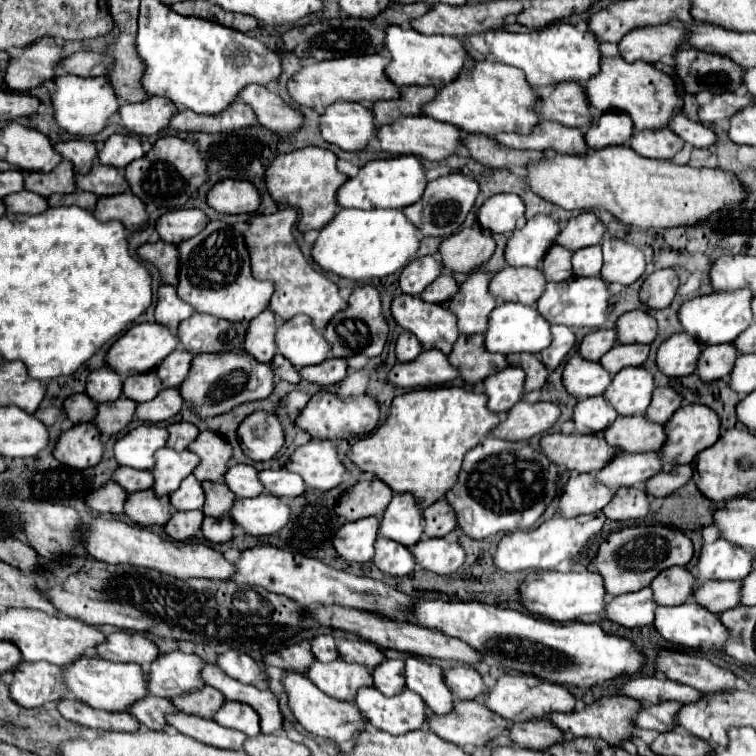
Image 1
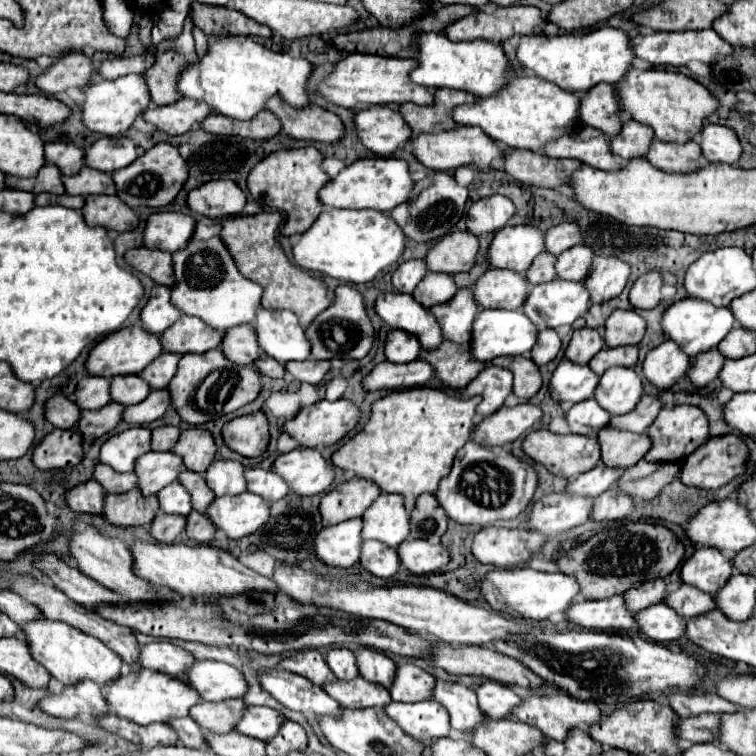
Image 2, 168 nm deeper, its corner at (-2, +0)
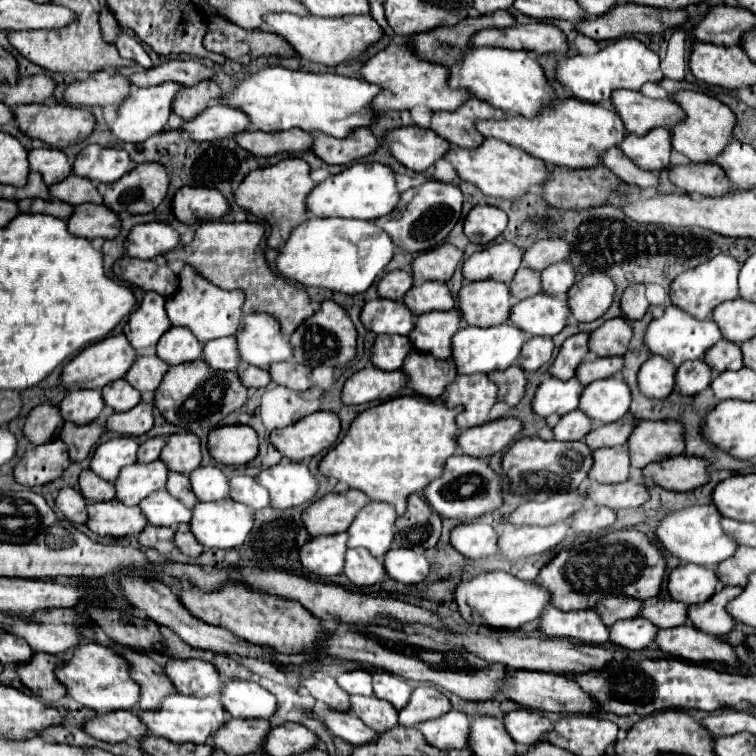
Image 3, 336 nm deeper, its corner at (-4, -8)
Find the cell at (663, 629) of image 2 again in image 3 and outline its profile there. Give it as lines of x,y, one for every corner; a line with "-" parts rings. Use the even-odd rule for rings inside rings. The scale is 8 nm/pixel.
640,616
610,626
610,642
628,650
644,650
656,636
656,626

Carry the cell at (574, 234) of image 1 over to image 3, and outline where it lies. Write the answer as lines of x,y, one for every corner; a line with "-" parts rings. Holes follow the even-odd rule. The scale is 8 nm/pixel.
540,240
524,252
522,264
530,270
542,272
550,264
566,260
568,252
570,252
570,246
566,240

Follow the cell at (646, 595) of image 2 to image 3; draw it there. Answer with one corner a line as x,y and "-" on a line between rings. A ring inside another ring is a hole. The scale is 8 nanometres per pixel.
604,596
598,600
598,608
594,608
606,626
612,626
616,620
636,618
642,608
640,600
628,598
628,596

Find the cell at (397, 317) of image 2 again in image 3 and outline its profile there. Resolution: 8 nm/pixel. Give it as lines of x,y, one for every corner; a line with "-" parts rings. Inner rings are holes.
376,298
364,304
360,320
366,330
374,334
402,334
408,336
414,328
414,314
402,304
386,298

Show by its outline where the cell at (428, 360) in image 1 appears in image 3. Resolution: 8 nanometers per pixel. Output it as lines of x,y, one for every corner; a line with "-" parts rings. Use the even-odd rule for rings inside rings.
364,368
354,372
342,386
344,404
366,404
374,400
384,400
396,396
404,388
406,376
400,370
386,372
380,368

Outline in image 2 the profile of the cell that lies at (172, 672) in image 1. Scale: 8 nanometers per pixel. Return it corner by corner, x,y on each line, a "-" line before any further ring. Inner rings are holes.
196,660
188,668
186,682
200,692
202,700
228,700
246,694
244,676
230,664
216,660

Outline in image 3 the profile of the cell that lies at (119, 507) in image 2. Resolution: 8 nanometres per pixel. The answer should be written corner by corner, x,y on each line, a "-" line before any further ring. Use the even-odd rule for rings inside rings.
118,500
88,502
86,526
98,536
138,536
148,524
138,506
124,506

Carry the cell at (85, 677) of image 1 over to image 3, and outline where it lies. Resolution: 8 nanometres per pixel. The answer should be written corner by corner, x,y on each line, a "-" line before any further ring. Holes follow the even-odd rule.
182,694
168,696
162,702
162,708
158,712
138,710
138,716
152,734
168,738
178,744
184,744
184,742
206,744
212,740
212,734
226,722
226,710
222,708
222,702
216,696
210,696
210,698
194,698
194,696
182,696

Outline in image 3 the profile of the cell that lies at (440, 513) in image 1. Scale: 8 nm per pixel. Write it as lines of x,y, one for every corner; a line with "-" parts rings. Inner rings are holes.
414,492
408,498
408,508
404,516
398,516
398,524
394,526
396,532
392,548
410,548
416,552
424,552
436,546
442,530
442,520
428,506
428,502

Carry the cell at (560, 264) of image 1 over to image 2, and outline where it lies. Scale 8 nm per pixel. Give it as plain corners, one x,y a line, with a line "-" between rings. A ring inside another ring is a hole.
542,252
540,256
536,256
536,260
532,262
532,266
526,272
526,278
530,284
542,284
542,282
552,282
556,278
556,256
552,256
550,252

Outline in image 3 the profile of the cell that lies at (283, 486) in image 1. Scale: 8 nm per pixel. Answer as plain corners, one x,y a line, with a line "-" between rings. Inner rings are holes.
244,474
230,478
230,498
250,506
250,510
262,510
270,504
266,488
258,486
252,476

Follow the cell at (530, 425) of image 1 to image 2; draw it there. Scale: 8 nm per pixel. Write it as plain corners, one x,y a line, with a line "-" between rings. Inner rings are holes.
518,404
514,408
502,406
492,416
478,422
474,430
474,442
488,446
504,446
520,436
526,436
540,420
544,412
534,404

